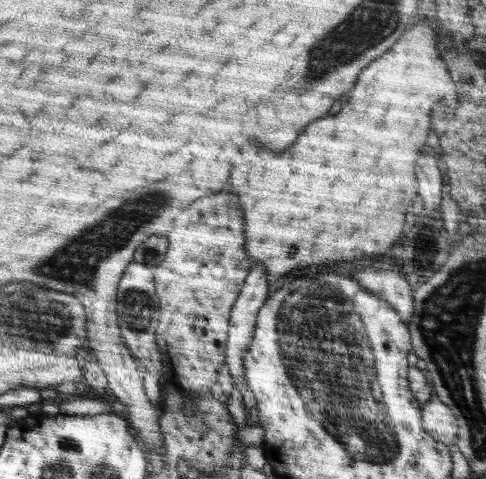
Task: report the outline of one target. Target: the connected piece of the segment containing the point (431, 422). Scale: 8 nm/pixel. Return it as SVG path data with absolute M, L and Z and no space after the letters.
M434 397L421 405L421 417L425 430L435 439L448 446L455 444L458 436L458 422L446 403Z

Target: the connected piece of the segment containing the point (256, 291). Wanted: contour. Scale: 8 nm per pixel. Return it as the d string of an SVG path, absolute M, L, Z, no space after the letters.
M262 264L254 266L245 279L245 286L232 308L232 328L229 332L229 349L226 350L226 364L231 377L240 392L246 392L247 384L243 371L243 356L253 339L258 310L268 298L268 280Z

